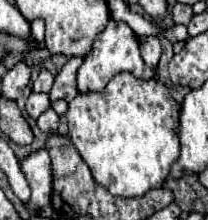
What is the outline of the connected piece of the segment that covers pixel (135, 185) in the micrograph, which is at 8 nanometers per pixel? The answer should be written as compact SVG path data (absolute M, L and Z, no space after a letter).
M128 72L116 74L108 86L100 92L78 94L68 108L68 128L70 140L88 164L94 180L102 184L110 194L132 198L144 196L152 188L160 188L166 180L172 164L180 156L180 140L178 140L178 116L180 104L170 96L168 88L158 80L138 80Z

